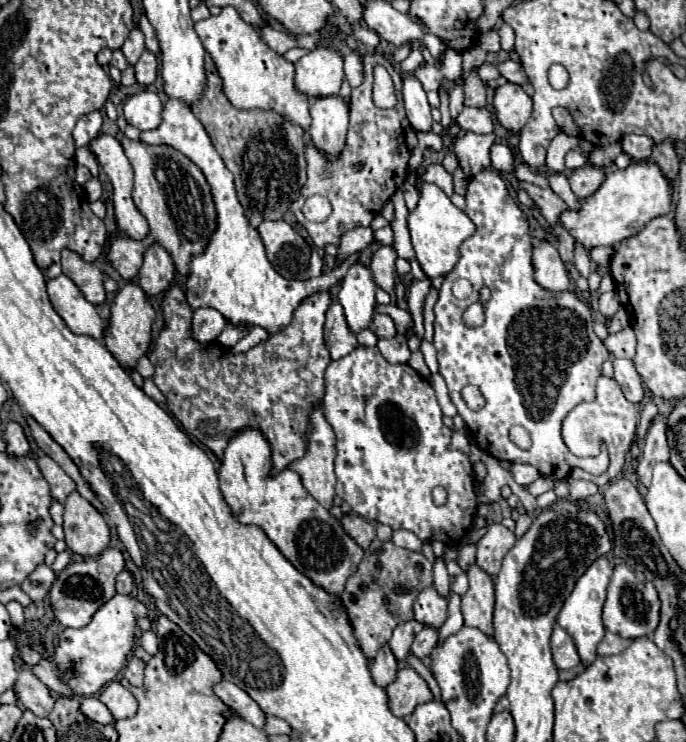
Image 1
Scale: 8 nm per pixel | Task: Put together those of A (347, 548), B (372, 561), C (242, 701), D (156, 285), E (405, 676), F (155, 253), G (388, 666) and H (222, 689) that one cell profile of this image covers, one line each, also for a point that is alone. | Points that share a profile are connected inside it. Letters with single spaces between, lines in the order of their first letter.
A
B
C H
D F
E
G

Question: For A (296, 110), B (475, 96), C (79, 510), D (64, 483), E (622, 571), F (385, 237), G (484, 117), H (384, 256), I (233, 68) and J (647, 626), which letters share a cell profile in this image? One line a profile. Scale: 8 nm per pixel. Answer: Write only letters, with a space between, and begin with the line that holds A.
A I
B
C
D
E J
F
G
H

